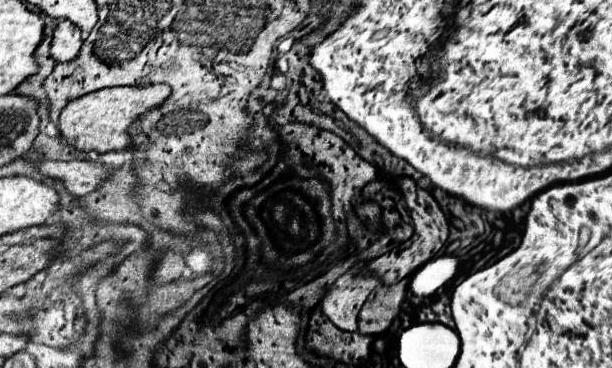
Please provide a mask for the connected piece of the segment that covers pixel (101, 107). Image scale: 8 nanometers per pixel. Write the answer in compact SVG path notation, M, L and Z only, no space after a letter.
M164 83L158 85L146 85L146 87L110 87L100 89L94 93L88 93L80 99L74 99L70 105L66 105L60 113L60 133L62 139L78 149L78 151L96 151L96 153L108 153L108 151L124 151L132 147L130 137L130 125L140 119L150 109L158 109L166 99L170 97L170 87Z

